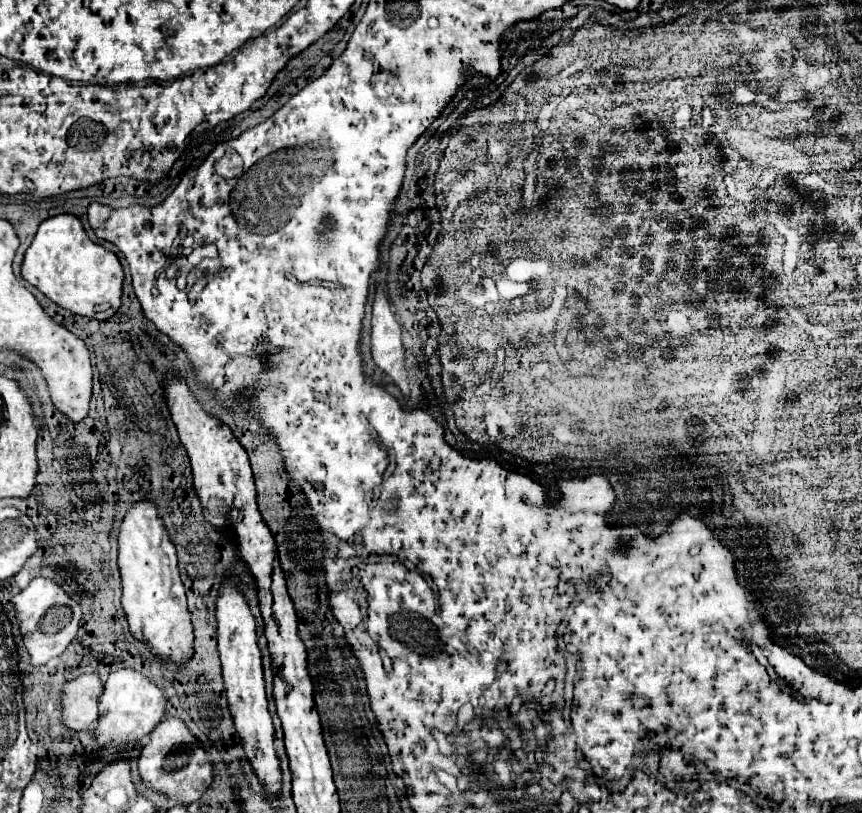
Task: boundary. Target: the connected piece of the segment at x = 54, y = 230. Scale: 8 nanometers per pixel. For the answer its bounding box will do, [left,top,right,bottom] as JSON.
[21,214,123,320]

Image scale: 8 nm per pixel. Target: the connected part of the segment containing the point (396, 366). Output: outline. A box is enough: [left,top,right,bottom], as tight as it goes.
[371,284,411,398]

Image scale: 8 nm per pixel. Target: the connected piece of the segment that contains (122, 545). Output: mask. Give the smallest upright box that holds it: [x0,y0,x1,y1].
[117,496,193,662]

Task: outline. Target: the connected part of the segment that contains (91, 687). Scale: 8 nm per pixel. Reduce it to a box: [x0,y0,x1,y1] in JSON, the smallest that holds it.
[63,674,103,730]

